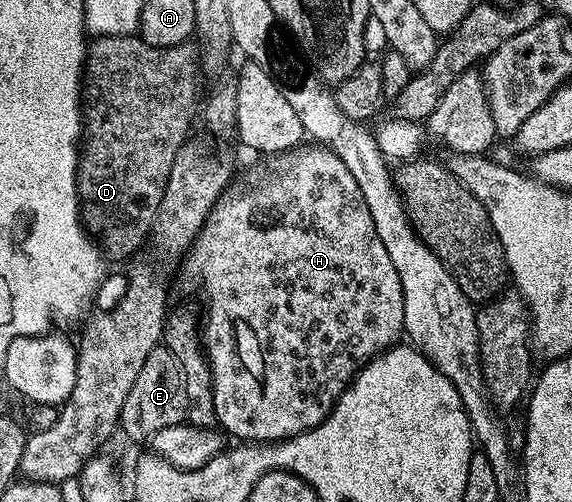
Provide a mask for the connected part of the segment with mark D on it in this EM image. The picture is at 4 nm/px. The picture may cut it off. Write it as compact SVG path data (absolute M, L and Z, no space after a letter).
M137 35L132 36L100 36L89 41L86 50L86 66L84 69L84 83L82 85L82 122L84 135L80 141L80 155L78 158L78 198L82 213L82 227L100 245L103 253L114 256L130 256L142 243L147 243L151 235L154 219L160 206L160 198L164 198L164 186L168 182L168 174L172 170L172 162L176 162L176 154L180 146L191 135L190 123L195 123L194 103L198 100L198 64L200 68L200 52L193 43L177 44L167 48L148 46Z

